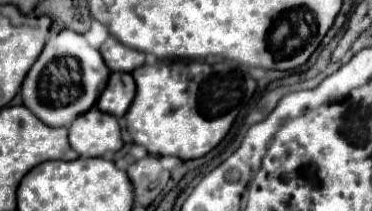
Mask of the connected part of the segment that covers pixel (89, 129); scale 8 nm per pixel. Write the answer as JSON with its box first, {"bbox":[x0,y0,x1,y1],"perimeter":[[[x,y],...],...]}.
{"bbox":[68,111,122,157],"perimeter":[[[86,111],[68,129],[68,141],[80,157],[102,157],[122,149],[118,119],[98,111]]]}

